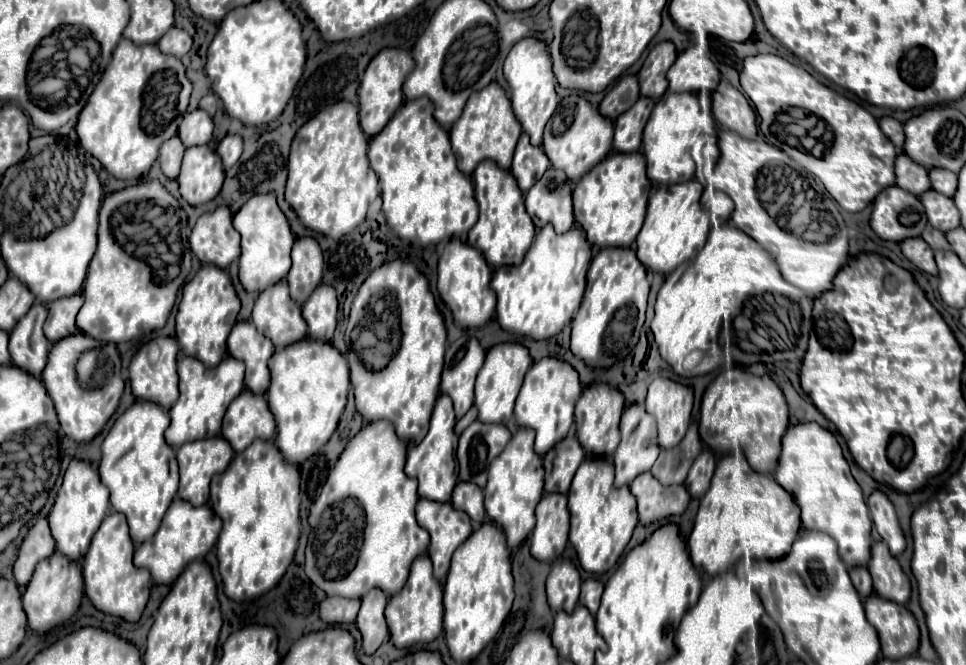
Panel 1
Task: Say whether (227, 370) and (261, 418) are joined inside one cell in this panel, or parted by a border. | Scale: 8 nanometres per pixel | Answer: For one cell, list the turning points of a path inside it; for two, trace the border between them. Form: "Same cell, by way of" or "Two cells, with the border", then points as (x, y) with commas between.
Two cells, with the border (220, 434), (222, 421), (224, 415), (226, 414), (227, 408), (230, 406), (230, 403), (245, 389)

